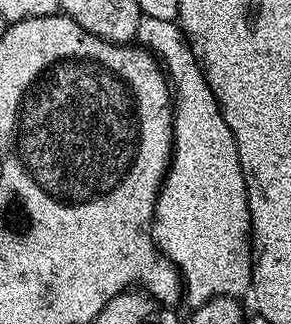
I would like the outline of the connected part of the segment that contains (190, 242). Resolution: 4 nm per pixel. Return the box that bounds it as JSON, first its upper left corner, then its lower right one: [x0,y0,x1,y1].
[136,16,253,308]

